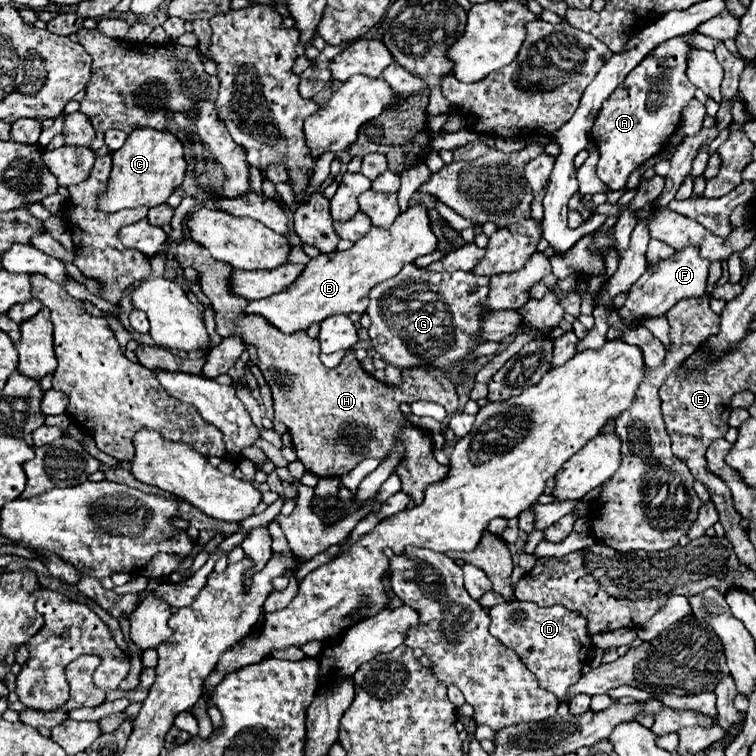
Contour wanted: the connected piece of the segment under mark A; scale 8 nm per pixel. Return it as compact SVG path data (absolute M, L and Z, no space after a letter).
M675 36L673 40L659 44L629 72L629 76L601 106L591 130L591 138L599 148L597 176L611 190L625 188L629 174L645 160L659 154L677 132L681 110L693 100L697 90L697 86L687 78L691 50L693 46L685 40L685 36Z

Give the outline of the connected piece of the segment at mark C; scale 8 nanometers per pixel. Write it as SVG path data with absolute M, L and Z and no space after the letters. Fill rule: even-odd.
M135 128L125 144L113 152L113 168L109 176L109 190L99 198L99 208L117 212L123 208L157 206L163 204L171 192L183 182L185 158L183 146L175 134L155 128Z

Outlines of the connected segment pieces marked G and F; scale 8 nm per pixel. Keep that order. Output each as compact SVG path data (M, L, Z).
M407 264L401 276L393 276L377 284L369 294L367 314L371 318L369 338L375 352L391 366L403 368L437 368L443 372L461 370L467 364L475 364L475 348L481 340L481 322L489 314L483 302L489 296L489 276L477 276L471 272L427 272L415 264Z
M685 246L683 250L675 252L671 258L665 258L655 266L647 268L647 272L629 288L629 298L625 306L619 310L621 316L625 316L625 320L629 322L635 322L635 318L639 316L661 316L681 298L703 296L707 290L709 266L711 262L701 258L695 246Z

